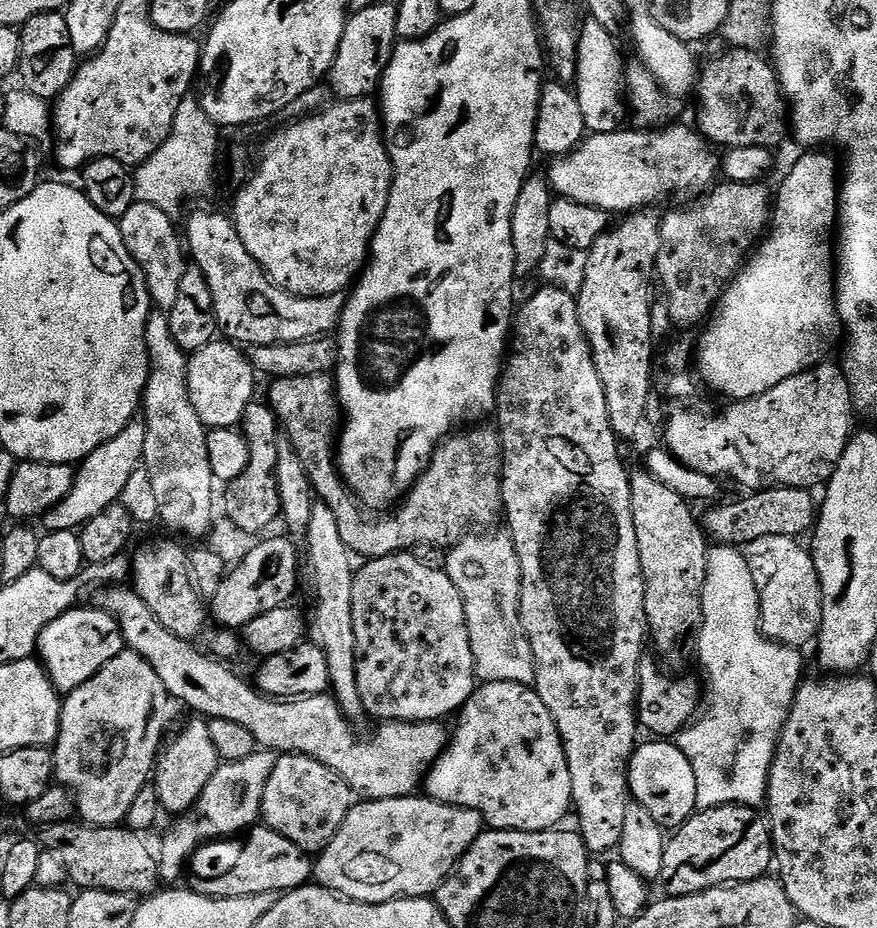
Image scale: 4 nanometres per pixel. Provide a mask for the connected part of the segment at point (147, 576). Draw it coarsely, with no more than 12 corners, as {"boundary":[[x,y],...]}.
{"boundary":[[144,544],[130,584],[150,614],[195,641],[206,604],[190,586],[185,549]]}

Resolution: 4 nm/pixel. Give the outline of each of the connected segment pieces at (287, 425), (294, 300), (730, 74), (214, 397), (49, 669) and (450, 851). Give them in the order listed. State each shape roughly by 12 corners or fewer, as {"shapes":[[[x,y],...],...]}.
{"shapes":[[[331,375],[271,381],[353,557],[447,550],[502,512],[495,427],[449,435],[393,516],[364,520],[334,445]],[[220,212],[187,255],[217,329],[252,348],[327,337],[345,297],[291,296]],[[729,47],[701,67],[695,127],[721,149],[786,136],[776,69]],[[216,338],[187,357],[190,404],[209,430],[236,428],[258,373]],[[77,606],[42,630],[36,656],[67,694],[125,651],[110,613]],[[353,803],[315,883],[360,904],[431,895],[477,811]]]}

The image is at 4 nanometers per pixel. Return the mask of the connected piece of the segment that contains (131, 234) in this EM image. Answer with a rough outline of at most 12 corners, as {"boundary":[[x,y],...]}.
{"boundary":[[135,202],[118,223],[149,298],[169,313],[186,269],[173,217]]}

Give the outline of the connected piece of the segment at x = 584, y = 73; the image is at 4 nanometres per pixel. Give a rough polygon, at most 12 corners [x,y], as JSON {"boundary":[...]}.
{"boundary":[[581,23],[574,93],[589,133],[621,127],[626,60],[617,37]]}

